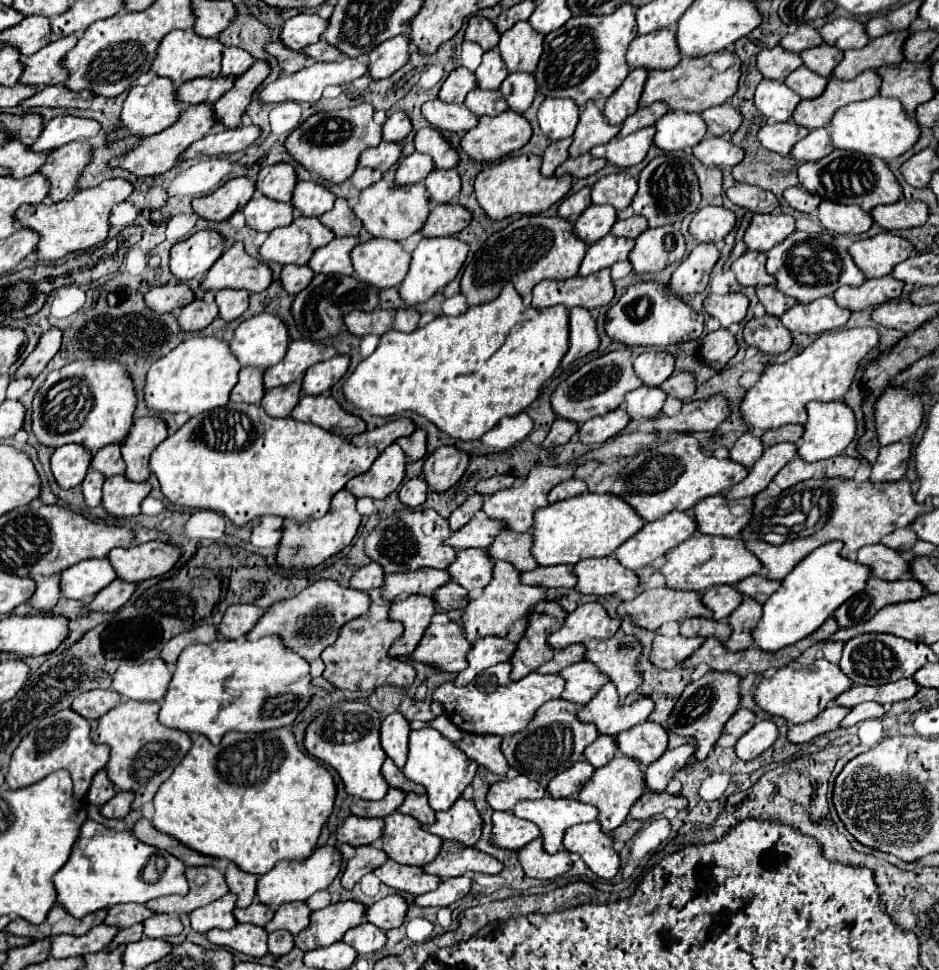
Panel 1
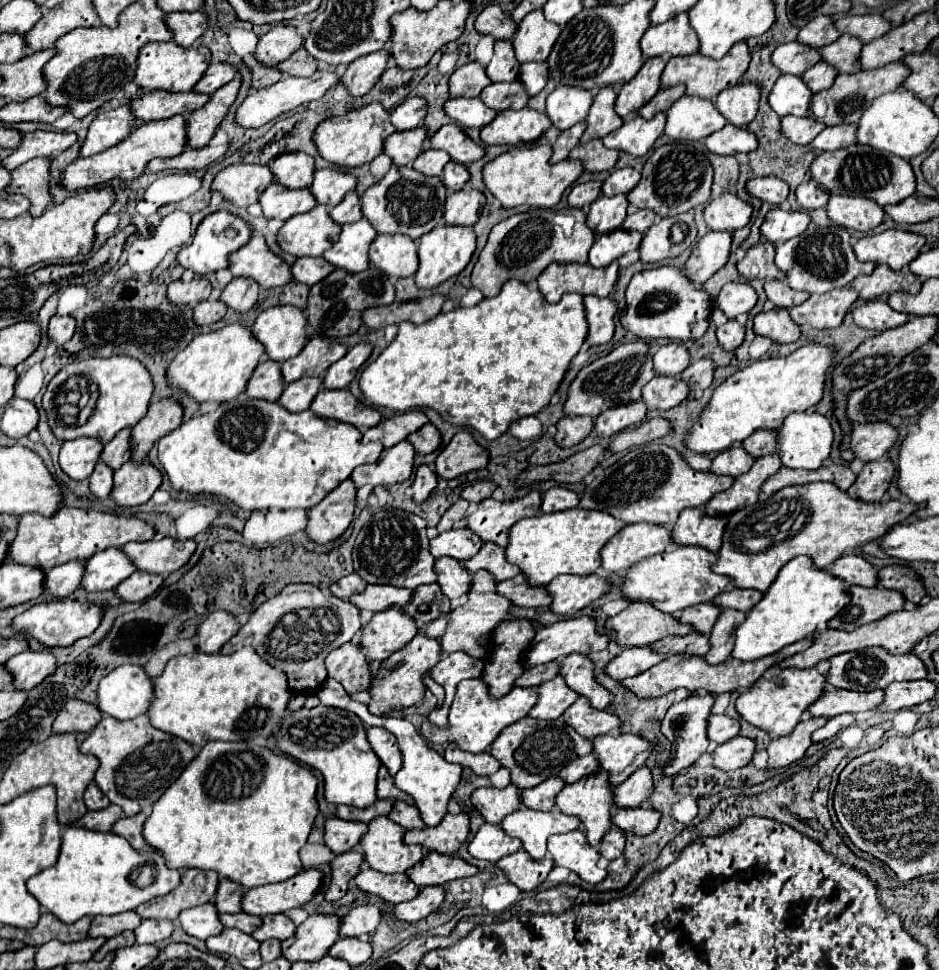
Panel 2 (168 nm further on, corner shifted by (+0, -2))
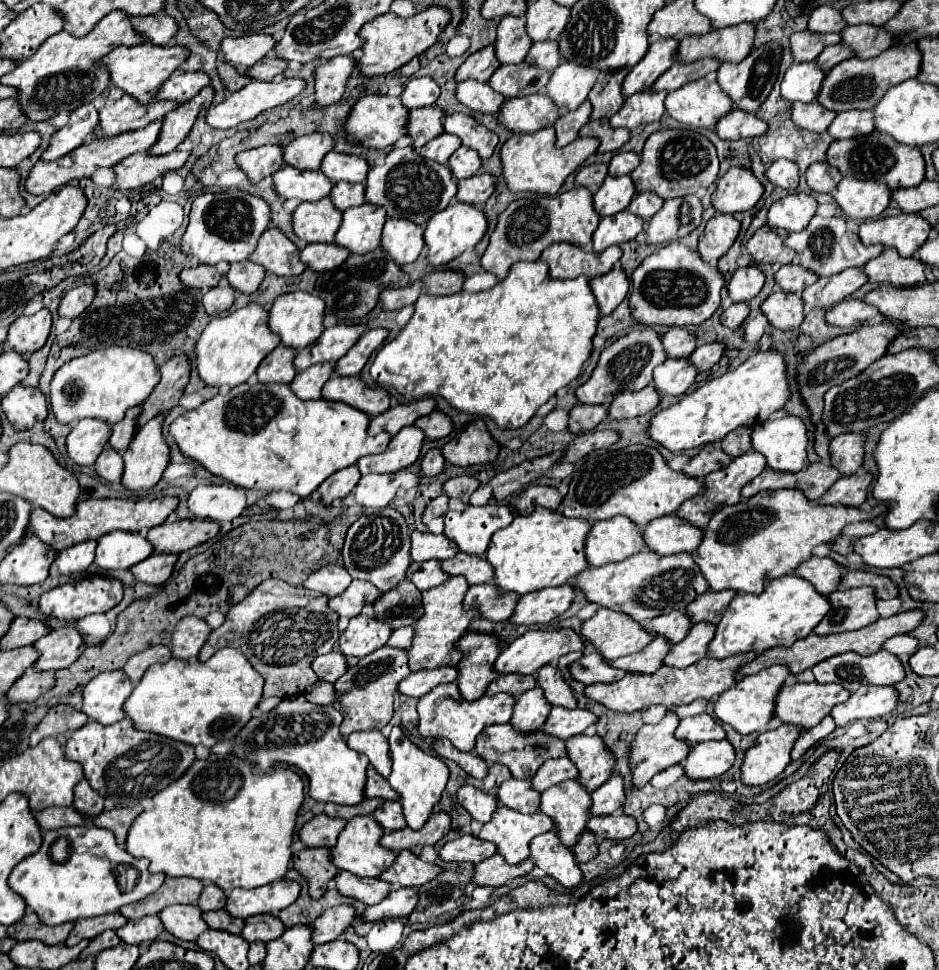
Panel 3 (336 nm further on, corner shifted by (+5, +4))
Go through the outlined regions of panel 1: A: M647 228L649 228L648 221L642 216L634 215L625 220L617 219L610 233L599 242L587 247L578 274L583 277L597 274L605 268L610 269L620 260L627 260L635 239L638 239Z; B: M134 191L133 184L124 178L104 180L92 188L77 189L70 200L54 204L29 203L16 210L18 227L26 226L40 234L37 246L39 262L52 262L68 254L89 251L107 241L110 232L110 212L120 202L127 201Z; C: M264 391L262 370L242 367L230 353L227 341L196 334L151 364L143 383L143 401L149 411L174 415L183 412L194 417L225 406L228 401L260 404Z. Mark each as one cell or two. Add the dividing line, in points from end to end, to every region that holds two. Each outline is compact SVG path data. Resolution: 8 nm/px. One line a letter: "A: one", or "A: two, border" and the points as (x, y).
A: two, border (608, 233), (621, 236), (634, 240)
B: one
C: two, border (242, 367), (238, 371), (237, 382), (229, 392), (229, 400)

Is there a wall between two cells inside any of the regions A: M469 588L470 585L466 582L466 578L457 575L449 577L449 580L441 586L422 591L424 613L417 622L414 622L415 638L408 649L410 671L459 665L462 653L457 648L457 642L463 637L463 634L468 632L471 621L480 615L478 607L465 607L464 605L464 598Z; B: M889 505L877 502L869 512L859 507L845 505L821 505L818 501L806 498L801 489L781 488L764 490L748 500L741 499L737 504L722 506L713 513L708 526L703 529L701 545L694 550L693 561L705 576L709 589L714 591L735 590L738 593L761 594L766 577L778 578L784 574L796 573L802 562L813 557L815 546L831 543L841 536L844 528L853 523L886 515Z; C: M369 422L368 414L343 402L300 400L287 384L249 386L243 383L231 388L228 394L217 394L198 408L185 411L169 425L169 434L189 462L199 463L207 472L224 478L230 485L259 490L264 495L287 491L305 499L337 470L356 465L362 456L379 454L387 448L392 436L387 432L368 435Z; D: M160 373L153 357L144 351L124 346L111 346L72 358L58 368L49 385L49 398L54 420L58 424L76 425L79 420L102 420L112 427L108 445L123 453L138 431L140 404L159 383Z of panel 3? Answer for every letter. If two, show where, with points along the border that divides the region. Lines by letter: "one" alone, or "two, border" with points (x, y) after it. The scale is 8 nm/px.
A: one
B: one
C: one
D: two, border (139, 407), (131, 407), (112, 427)

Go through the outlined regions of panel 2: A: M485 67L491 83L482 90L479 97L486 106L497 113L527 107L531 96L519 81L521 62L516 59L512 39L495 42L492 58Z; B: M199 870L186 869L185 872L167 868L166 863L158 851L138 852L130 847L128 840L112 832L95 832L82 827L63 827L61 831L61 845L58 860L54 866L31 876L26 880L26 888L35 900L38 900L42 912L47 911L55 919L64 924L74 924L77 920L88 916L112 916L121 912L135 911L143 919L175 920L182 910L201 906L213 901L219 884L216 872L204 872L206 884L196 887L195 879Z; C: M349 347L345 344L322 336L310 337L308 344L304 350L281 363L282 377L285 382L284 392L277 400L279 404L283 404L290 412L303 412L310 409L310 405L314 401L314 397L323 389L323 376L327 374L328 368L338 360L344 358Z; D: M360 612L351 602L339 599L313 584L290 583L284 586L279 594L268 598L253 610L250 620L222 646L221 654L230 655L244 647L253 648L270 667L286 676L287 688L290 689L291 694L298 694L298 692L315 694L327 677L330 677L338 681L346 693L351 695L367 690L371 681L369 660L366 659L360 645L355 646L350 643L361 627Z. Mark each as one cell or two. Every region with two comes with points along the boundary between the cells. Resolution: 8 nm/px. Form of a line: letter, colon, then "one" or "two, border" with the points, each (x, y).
A: two, border (518, 79), (504, 81), (491, 83)
B: two, border (181, 874), (176, 886), (168, 893), (141, 903), (135, 910)
C: two, border (322, 377), (320, 375), (302, 376), (285, 385)
D: two, border (349, 642), (343, 643), (325, 657), (324, 666), (327, 676)

